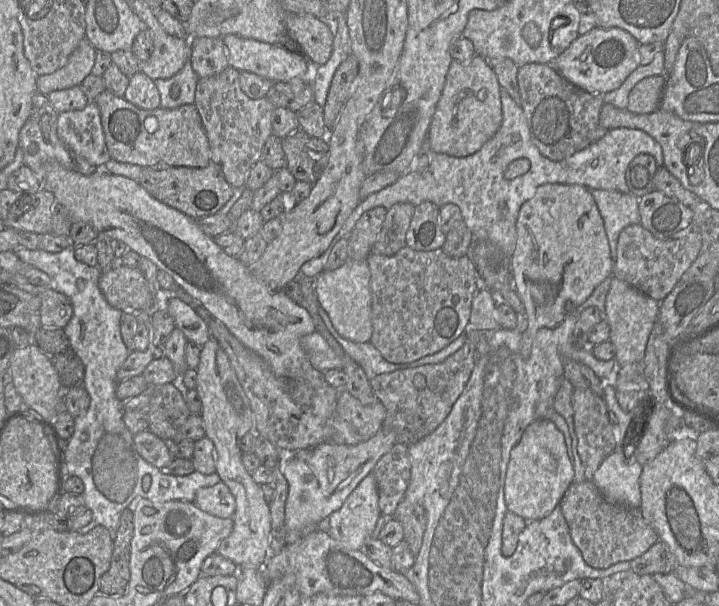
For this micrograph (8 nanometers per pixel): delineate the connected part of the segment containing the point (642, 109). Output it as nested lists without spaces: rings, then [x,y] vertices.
[[[666,75],[648,76],[639,81],[628,96],[627,109],[634,114],[650,114],[659,109]]]

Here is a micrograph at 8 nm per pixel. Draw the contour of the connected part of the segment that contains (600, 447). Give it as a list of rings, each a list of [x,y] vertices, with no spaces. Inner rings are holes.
[[[575,388],[571,403],[574,410],[574,426],[578,438],[578,452],[584,467],[586,480],[592,481],[603,460],[616,450],[613,425],[608,416],[604,399],[590,390]]]

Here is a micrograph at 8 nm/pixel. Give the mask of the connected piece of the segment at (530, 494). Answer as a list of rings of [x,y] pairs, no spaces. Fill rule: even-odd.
[[[537,419],[524,431],[510,454],[504,497],[507,510],[527,522],[548,516],[574,482],[574,468],[567,454],[564,435],[550,419]]]

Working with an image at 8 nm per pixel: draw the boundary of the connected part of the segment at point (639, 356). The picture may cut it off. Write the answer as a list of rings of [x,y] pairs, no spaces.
[[[612,276],[605,301],[606,322],[610,327],[609,341],[616,348],[619,367],[644,359],[649,335],[659,316],[659,302],[640,292],[625,281]]]

